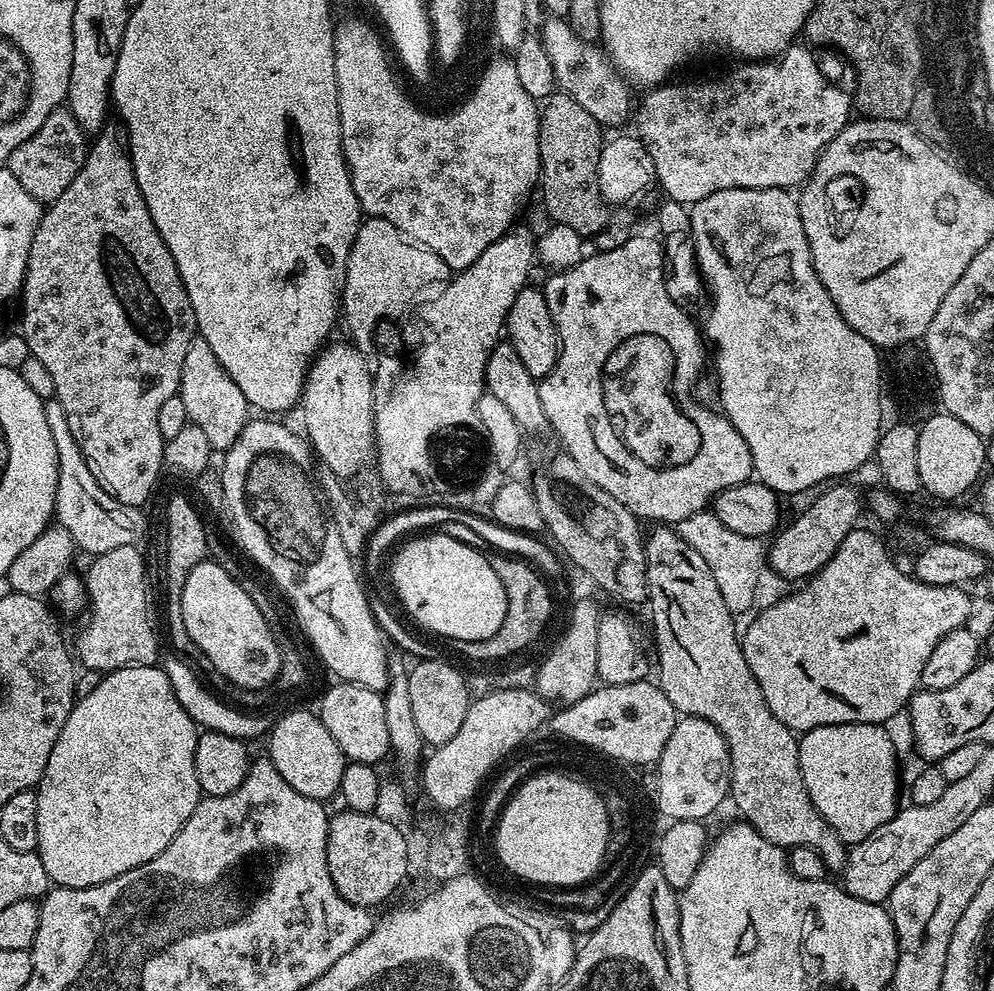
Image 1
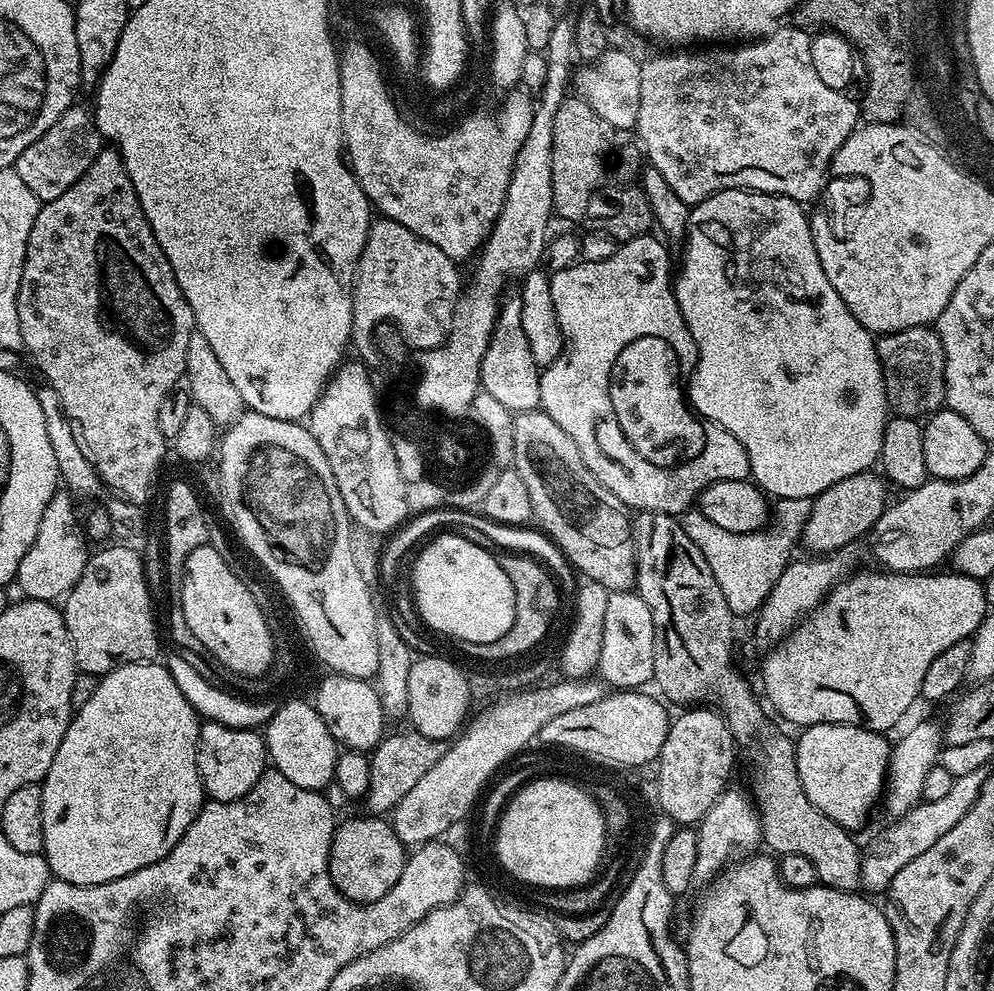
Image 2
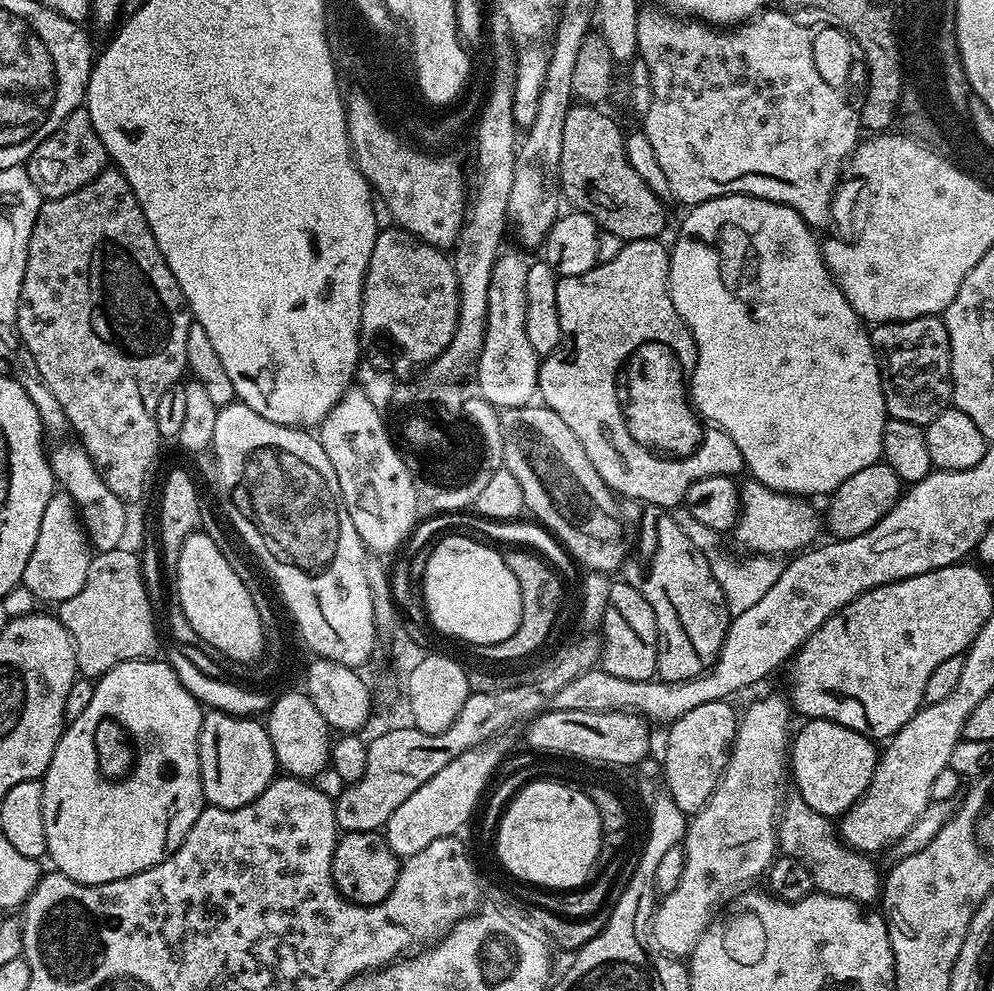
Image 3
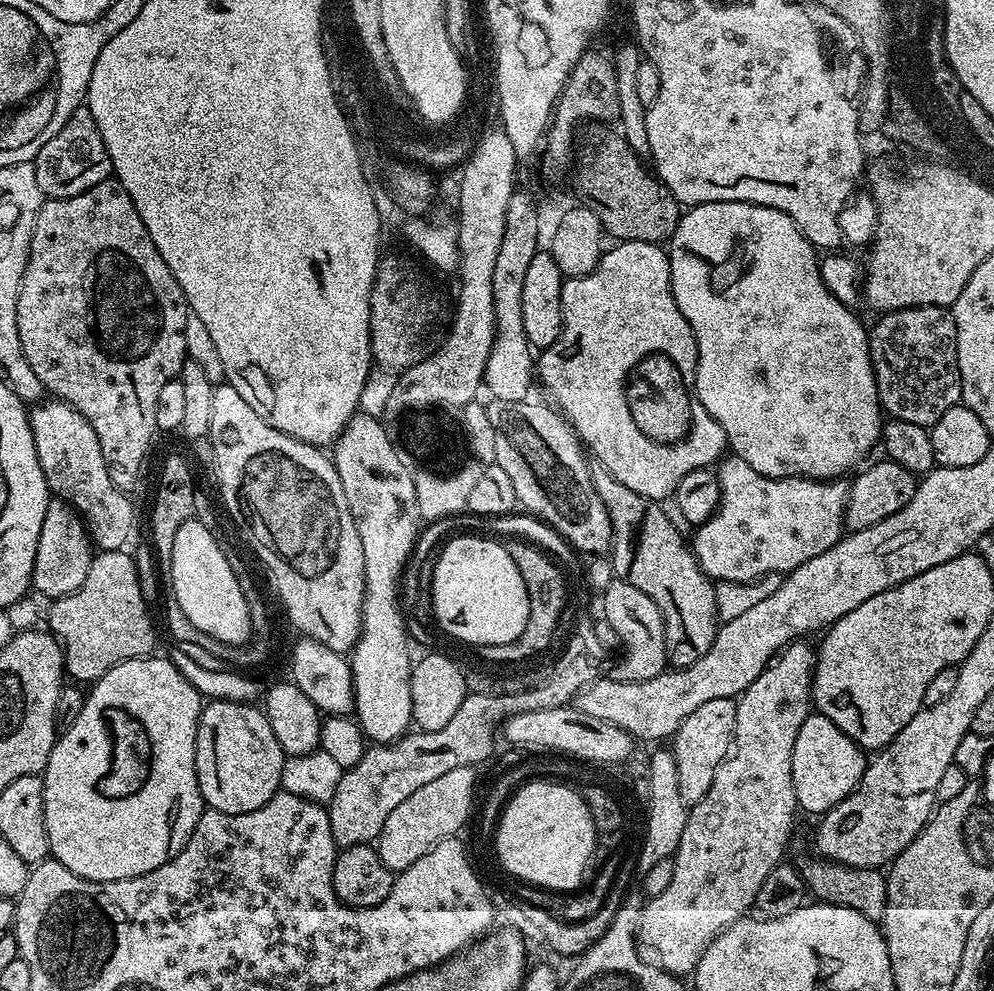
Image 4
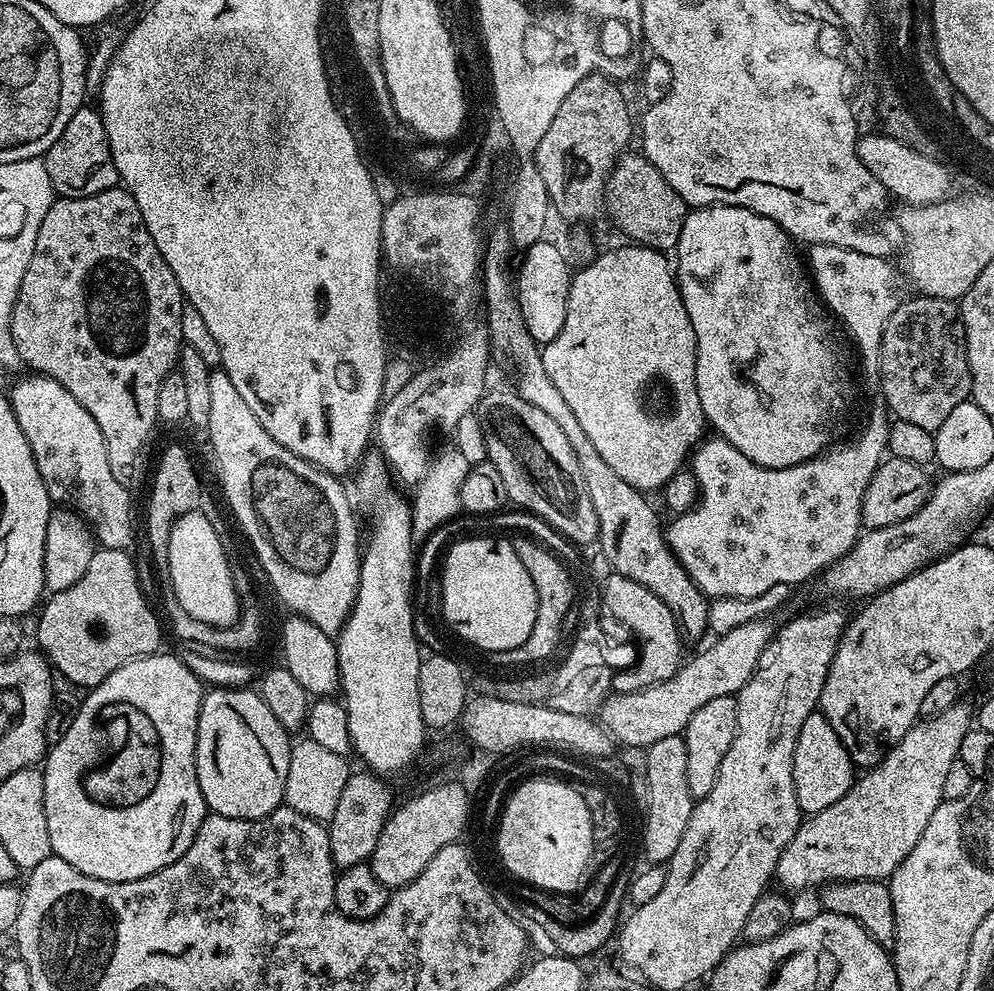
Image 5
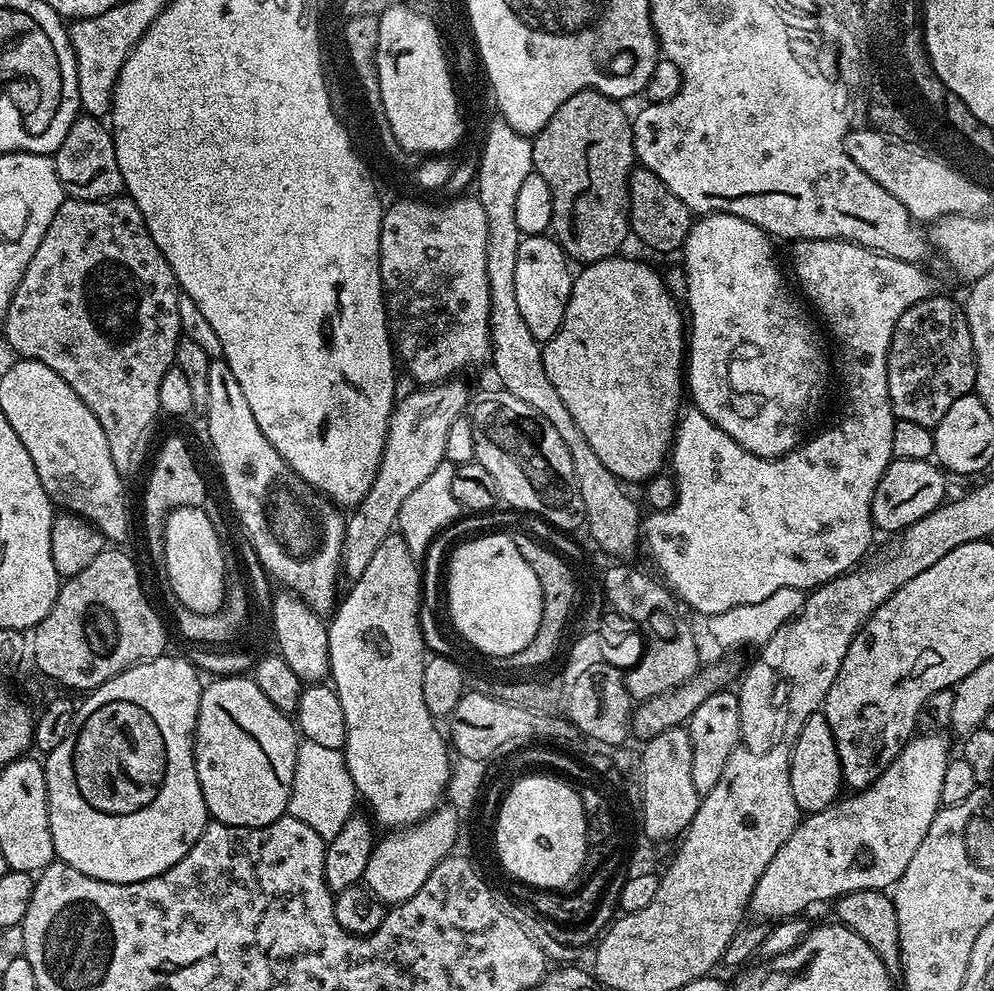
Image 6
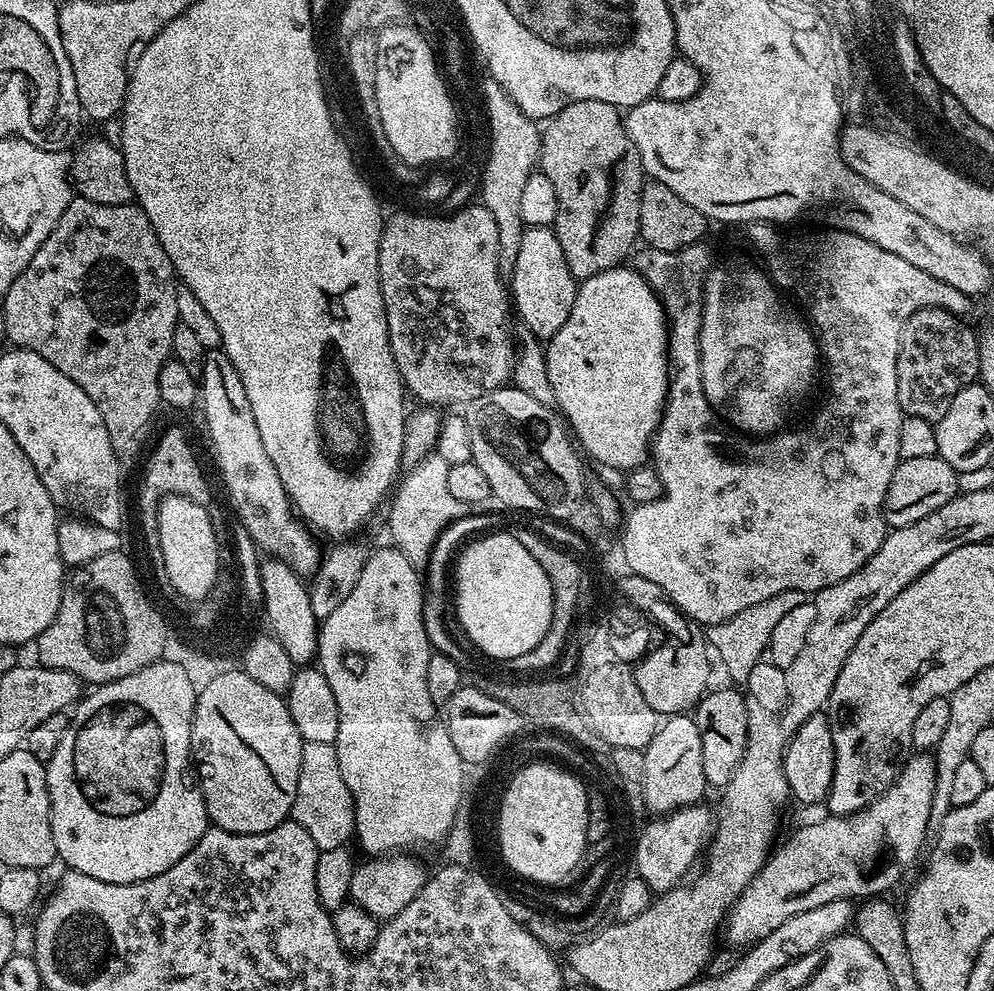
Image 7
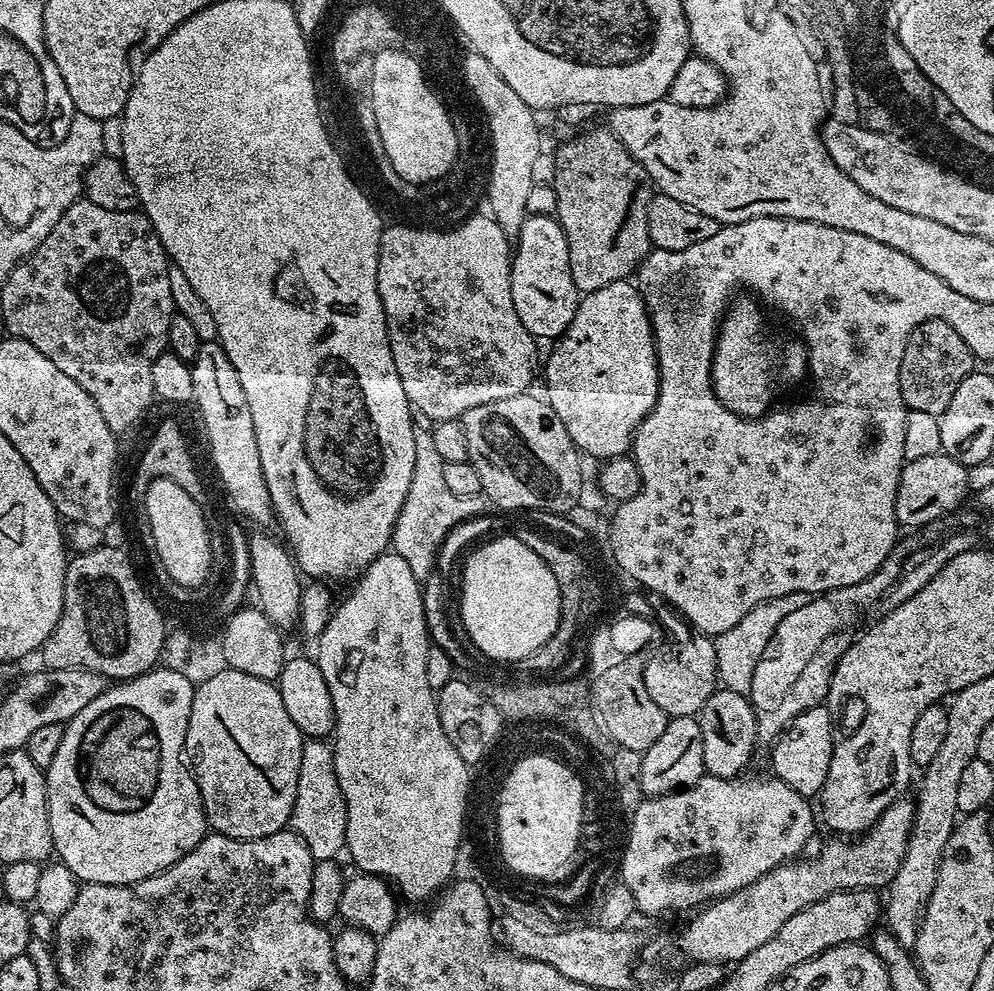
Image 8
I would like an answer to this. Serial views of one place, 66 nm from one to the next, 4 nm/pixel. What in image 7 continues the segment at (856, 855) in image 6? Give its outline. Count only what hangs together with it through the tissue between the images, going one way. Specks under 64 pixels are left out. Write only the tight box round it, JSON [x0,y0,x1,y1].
[726,754,935,945]

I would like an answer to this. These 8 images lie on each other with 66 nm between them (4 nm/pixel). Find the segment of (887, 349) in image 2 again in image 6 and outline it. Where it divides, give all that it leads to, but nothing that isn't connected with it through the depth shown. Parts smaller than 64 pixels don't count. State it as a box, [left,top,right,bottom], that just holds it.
[888,294,976,429]

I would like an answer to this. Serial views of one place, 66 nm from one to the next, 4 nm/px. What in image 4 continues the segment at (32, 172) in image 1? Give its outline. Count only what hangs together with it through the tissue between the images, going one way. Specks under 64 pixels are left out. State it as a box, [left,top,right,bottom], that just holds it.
[34,106,113,200]

